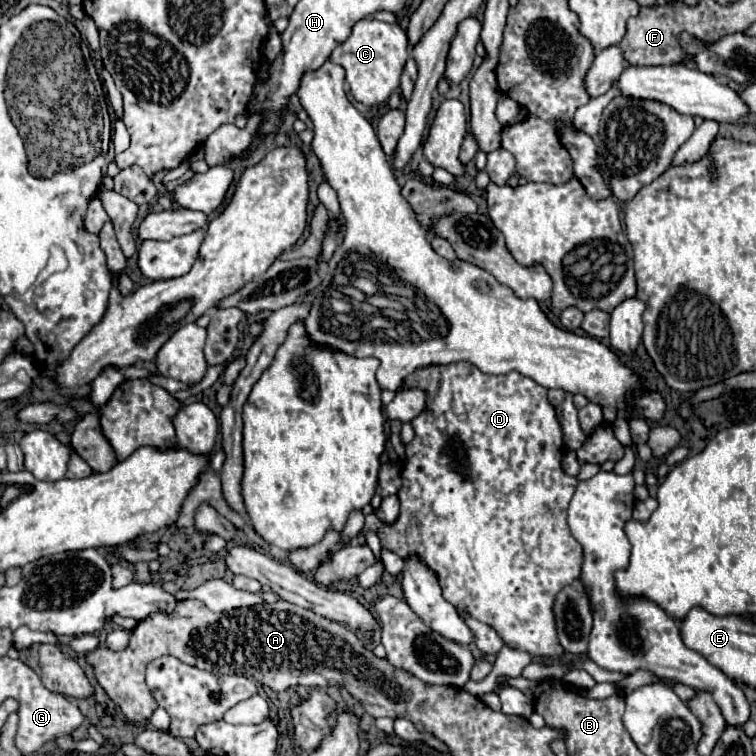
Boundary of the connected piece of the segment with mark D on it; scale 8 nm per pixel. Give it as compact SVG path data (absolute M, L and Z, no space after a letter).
M469 363L433 365L433 367L417 369L415 373L411 373L405 379L403 387L409 387L409 381L427 381L427 387L425 387L427 389L427 405L425 405L425 411L411 421L411 425L415 429L415 437L409 445L405 445L407 459L405 459L405 467L401 473L403 487L399 491L401 515L399 515L397 523L393 523L393 525L383 525L377 519L377 515L373 515L373 513L367 515L363 533L357 539L353 539L351 545L365 543L363 535L367 529L377 531L383 547L395 551L403 559L407 559L409 555L417 555L419 559L423 559L437 573L441 589L443 589L443 597L449 603L453 603L457 609L467 607L471 617L491 625L501 635L501 639L505 641L507 647L525 651L531 657L557 659L557 657L567 655L563 645L559 645L559 637L557 637L557 629L555 629L555 615L551 613L551 605L555 603L555 593L559 593L559 589L571 585L579 577L579 569L583 565L583 549L579 549L579 541L575 541L575 537L571 537L571 529L567 529L567 509L569 509L571 497L575 493L575 485L579 481L561 469L561 457L565 453L563 433L561 433L561 425L557 421L555 409L547 401L547 389L541 387L539 383L535 383L533 379L517 373L517 371L511 371L507 375L485 375Z

